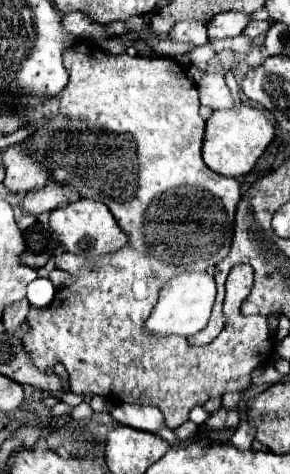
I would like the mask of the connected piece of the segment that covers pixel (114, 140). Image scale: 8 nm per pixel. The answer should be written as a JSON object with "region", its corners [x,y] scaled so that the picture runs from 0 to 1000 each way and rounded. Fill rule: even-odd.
{"region":[[[262,89],[255,97],[228,101],[221,105],[221,143],[234,148],[241,165],[234,165],[234,177],[214,194],[200,194],[193,203],[159,203],[159,207],[138,207],[138,203],[117,203],[117,198],[62,198],[55,203],[55,241],[69,249],[83,249],[83,266],[110,266],[124,270],[90,295],[83,304],[97,308],[103,325],[117,325],[117,333],[145,333],[166,367],[172,367],[172,380],[179,384],[200,384],[200,388],[221,388],[221,392],[241,392],[255,397],[276,418],[324,418],[324,422],[345,422],[359,426],[379,447],[393,451],[393,460],[407,464],[407,473],[421,477],[421,485],[448,498],[441,515],[428,523],[414,523],[407,532],[379,536],[379,540],[345,540],[331,549],[338,565],[324,570],[297,570],[290,557],[310,553],[283,540],[255,540],[241,532],[214,532],[207,540],[193,540],[193,565],[214,565],[262,586],[255,599],[241,603],[221,603],[193,616],[179,641],[166,650],[152,650],[138,658],[138,667],[124,662],[124,654],[110,650],[103,662],[97,662],[97,700],[83,705],[83,734],[110,759],[110,768],[131,776],[131,781],[159,781],[159,776],[179,776],[193,764],[214,764],[228,772],[228,785],[234,785],[234,802],[241,802],[241,823],[255,831],[338,831],[338,835],[359,835],[366,844],[379,848],[441,848],[441,852],[476,852],[476,857],[503,857],[503,852],[524,852],[524,857],[545,857],[572,882],[572,899],[586,899],[593,907],[621,895],[634,895],[648,886],[648,873],[669,857],[697,857],[710,844],[724,840],[766,840],[779,827],[828,827],[828,823],[848,823],[862,814],[862,789],[917,768],[938,751],[938,738],[945,738],[945,726],[938,717],[924,722],[931,713],[931,696],[924,696],[924,671],[910,667],[834,667],[828,654],[772,654],[772,667],[779,667],[779,688],[772,696],[738,713],[738,722],[697,730],[697,734],[676,734],[676,730],[655,730],[641,713],[628,709],[586,709],[586,713],[531,713],[524,705],[503,705],[503,696],[490,696],[490,675],[510,671],[517,654],[538,646],[538,633],[545,633],[545,616],[559,608],[566,595],[579,595],[586,586],[600,586],[607,578],[621,574],[648,574],[648,570],[669,570],[669,574],[703,574],[717,570],[724,561],[745,561],[766,544],[786,540],[793,532],[793,515],[800,515],[800,489],[807,489],[807,447],[814,447],[814,430],[828,422],[828,388],[807,380],[807,376],[779,376],[779,371],[752,371],[745,363],[731,363],[703,338],[697,338],[697,295],[703,295],[703,253],[690,249],[683,241],[683,228],[690,228],[690,198],[683,198],[683,181],[641,165],[641,148],[628,148],[628,139],[614,131],[600,131],[593,122],[559,122],[559,118],[531,118],[531,122],[503,122],[503,118],[441,118],[441,114],[407,114],[407,118],[386,118],[372,110],[359,110],[352,101],[338,101],[331,93],[303,93],[303,89]],[[641,540],[669,540],[641,565]]]}

